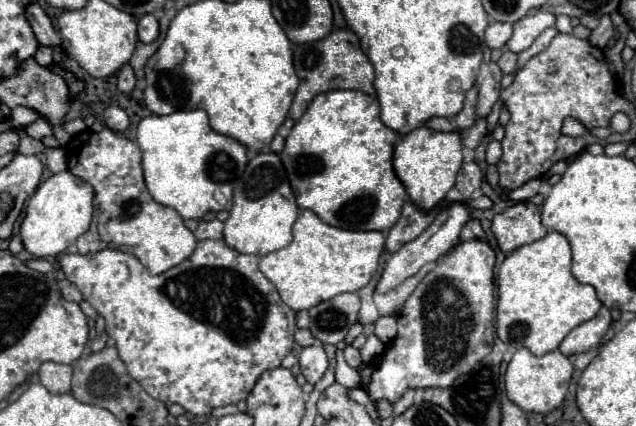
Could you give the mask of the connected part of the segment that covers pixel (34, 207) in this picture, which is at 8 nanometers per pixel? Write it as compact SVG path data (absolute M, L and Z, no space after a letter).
M68 170L44 180L38 186L38 190L32 194L26 208L26 216L20 226L24 248L34 258L48 258L64 252L80 234L88 230L94 214L92 198L94 198L94 188L88 182L72 176Z

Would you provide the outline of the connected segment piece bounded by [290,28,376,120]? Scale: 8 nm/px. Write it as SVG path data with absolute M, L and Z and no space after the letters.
M344 28L344 30L334 30L330 32L324 40L316 40L310 44L294 46L294 68L300 78L300 86L296 90L294 102L290 106L290 118L298 120L312 98L320 92L336 90L336 88L350 88L350 90L360 90L368 96L374 96L374 68L366 54L360 48L358 36Z

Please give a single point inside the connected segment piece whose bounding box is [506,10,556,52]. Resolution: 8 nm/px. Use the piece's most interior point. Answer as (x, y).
(526, 31)

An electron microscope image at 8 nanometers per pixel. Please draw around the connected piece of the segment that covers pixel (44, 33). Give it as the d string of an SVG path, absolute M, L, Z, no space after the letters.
M32 2L32 4L26 8L26 18L28 18L28 22L32 24L32 30L34 30L38 42L40 42L42 46L50 46L50 48L62 46L62 40L60 40L58 32L54 30L50 18L46 16L46 12L40 8L38 2Z

